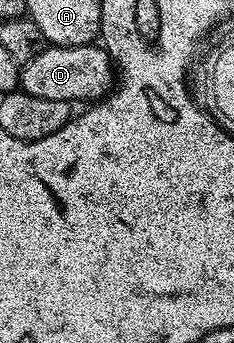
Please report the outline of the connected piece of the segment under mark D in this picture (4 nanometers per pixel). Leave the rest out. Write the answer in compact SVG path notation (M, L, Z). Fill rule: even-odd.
M97 43L88 45L49 45L35 59L19 69L19 89L39 99L85 101L96 103L108 97L115 88L115 66L107 50Z

